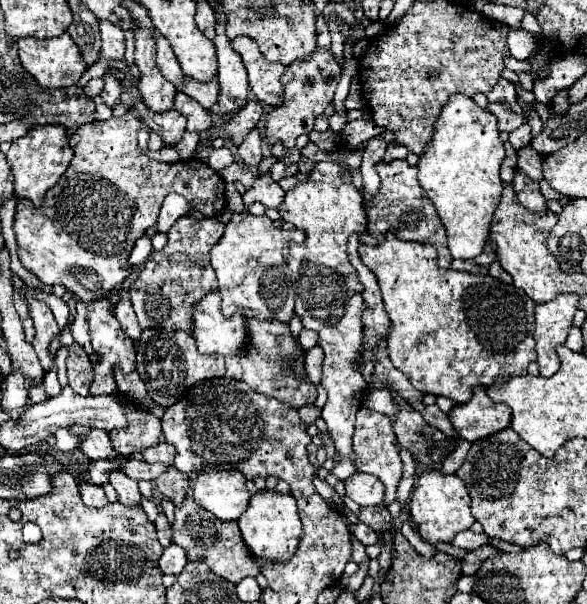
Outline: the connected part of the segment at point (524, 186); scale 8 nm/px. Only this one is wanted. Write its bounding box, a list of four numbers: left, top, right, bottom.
[513,170,549,214]

